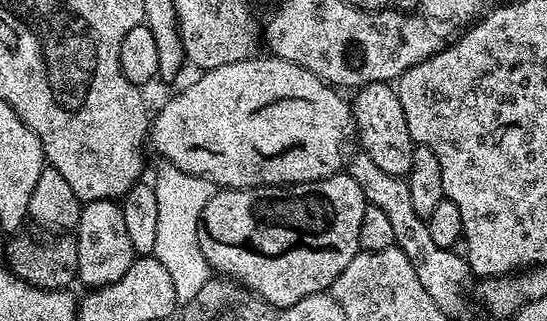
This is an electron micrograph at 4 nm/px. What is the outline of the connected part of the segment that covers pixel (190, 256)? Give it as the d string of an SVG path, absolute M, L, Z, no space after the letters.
M173 163L163 165L166 166L159 171L158 178L153 178L152 181L156 191L156 207L160 213L156 222L156 247L154 248L153 256L157 257L160 263L164 263L164 268L168 270L168 276L172 279L172 287L176 287L176 295L179 302L185 303L190 301L192 295L196 295L196 291L200 291L200 287L204 287L204 283L209 281L212 276L211 267L200 251L198 223L202 220L204 207L208 203L208 199L216 191L216 186L208 178L185 173Z

